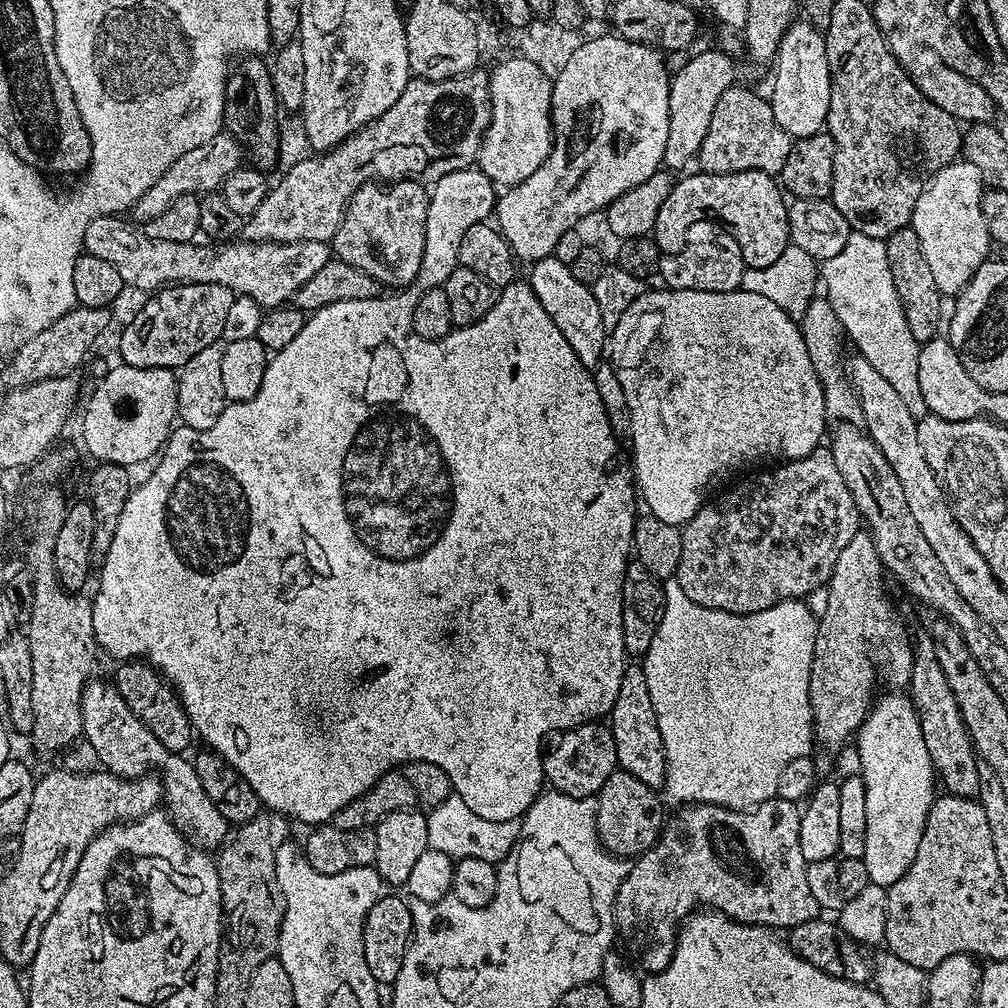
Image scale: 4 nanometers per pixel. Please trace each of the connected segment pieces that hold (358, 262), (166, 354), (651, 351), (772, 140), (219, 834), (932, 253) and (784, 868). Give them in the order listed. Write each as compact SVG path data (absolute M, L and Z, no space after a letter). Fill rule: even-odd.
M412 178L387 186L380 182L362 185L350 198L336 237L330 241L335 259L366 270L381 286L405 289L422 263L429 193L427 187L424 189Z
M174 284L153 291L121 330L119 359L139 368L179 370L194 354L221 339L233 299L229 288L217 284Z
M659 286L646 290L618 318L618 326L610 329L610 363L618 374L618 383L626 394L626 403L630 405L630 422L632 423L632 460L634 483L638 489L639 499L651 515L662 522L670 522L677 526L687 524L694 514L709 499L708 487L712 480L732 472L735 468L744 468L755 460L764 460L767 456L780 456L781 461L801 460L821 447L820 439L825 439L826 425L829 423L824 401L824 387L814 370L814 362L810 362L810 350L806 350L804 335L800 333L800 325L788 317L785 305L781 302L770 302L770 298L762 298L762 294L750 294L743 290L734 292L701 292L690 294L686 290Z
M740 87L728 88L726 94L718 98L714 114L710 114L710 130L706 130L706 138L702 138L698 153L699 171L726 174L758 170L779 174L782 166L786 166L786 154L790 154L793 137L778 126L772 105L765 97L763 100L758 93Z
M89 679L83 690L82 736L93 745L100 766L115 776L128 779L157 771L163 782L162 802L166 814L185 839L205 850L214 850L223 845L230 834L229 822L222 818L215 809L214 802L207 797L201 779L198 778L195 763L181 753L166 750L157 736L126 705L115 685L96 679Z
M957 158L933 174L914 206L910 226L918 234L918 242L922 242L926 266L934 274L934 286L941 297L955 297L970 282L974 270L989 259L990 237L982 218L985 191L978 169L965 158Z
M773 798L762 802L757 808L737 810L724 808L721 804L693 804L681 816L671 817L670 823L660 834L660 839L649 852L644 853L631 865L629 872L620 883L620 889L616 895L616 931L619 939L628 943L628 952L645 968L645 973L655 974L666 970L670 966L672 955L676 952L676 937L678 929L688 919L690 913L697 906L707 906L709 909L726 914L731 920L737 920L743 924L760 924L764 928L777 930L791 930L802 922L810 922L821 915L822 909L818 902L814 902L814 894L810 894L810 885L806 883L806 870L808 864L802 858L802 846L798 846L798 834L800 833L801 809L791 800Z

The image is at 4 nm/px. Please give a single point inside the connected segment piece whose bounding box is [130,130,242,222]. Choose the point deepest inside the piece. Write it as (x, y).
(202, 170)

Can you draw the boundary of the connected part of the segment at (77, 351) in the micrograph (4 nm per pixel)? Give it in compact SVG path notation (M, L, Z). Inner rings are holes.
M77 305L30 339L17 345L18 350L2 372L2 380L11 389L21 388L50 377L63 376L75 371L86 352L109 328L112 320L109 308Z

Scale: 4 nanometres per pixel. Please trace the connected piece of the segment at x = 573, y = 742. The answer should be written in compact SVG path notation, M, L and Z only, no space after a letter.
M593 722L591 724L580 724L577 728L567 729L564 736L556 744L556 749L552 753L544 756L544 779L555 791L582 798L583 796L595 797L601 786L610 778L612 772L617 771L616 747L612 737L612 729L607 723Z

